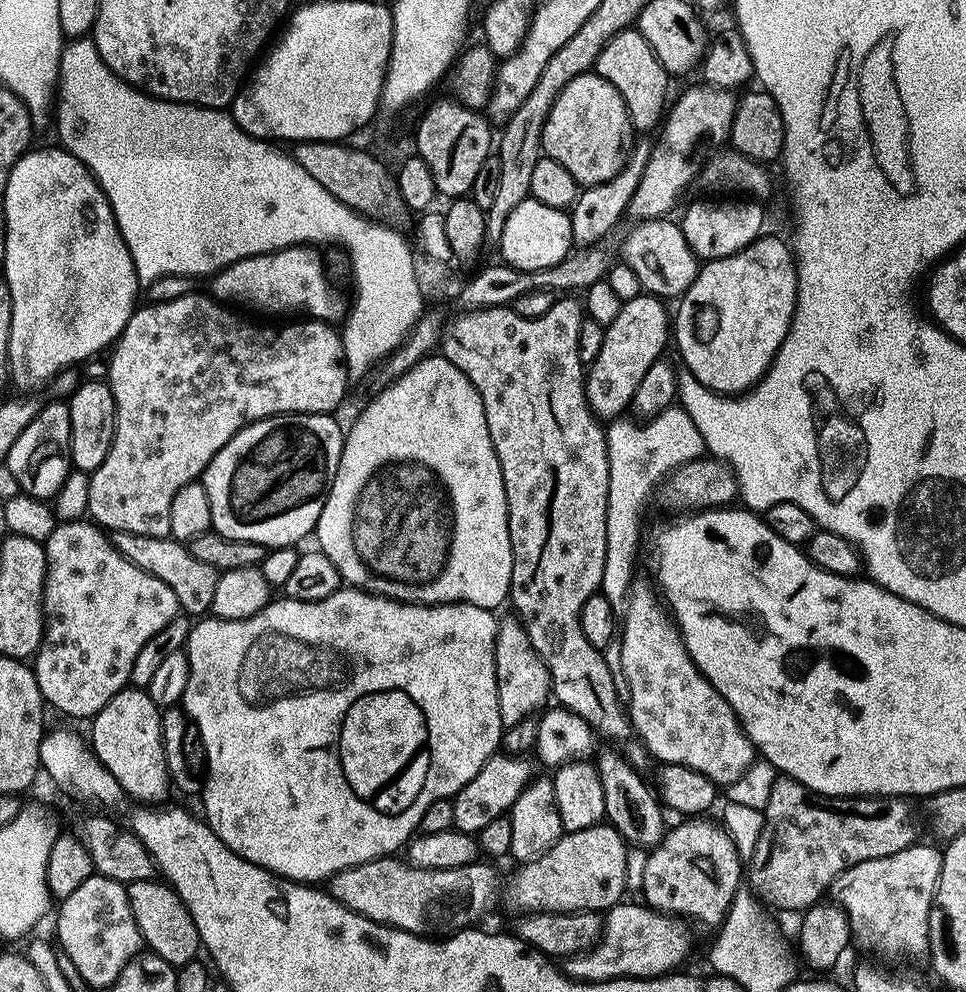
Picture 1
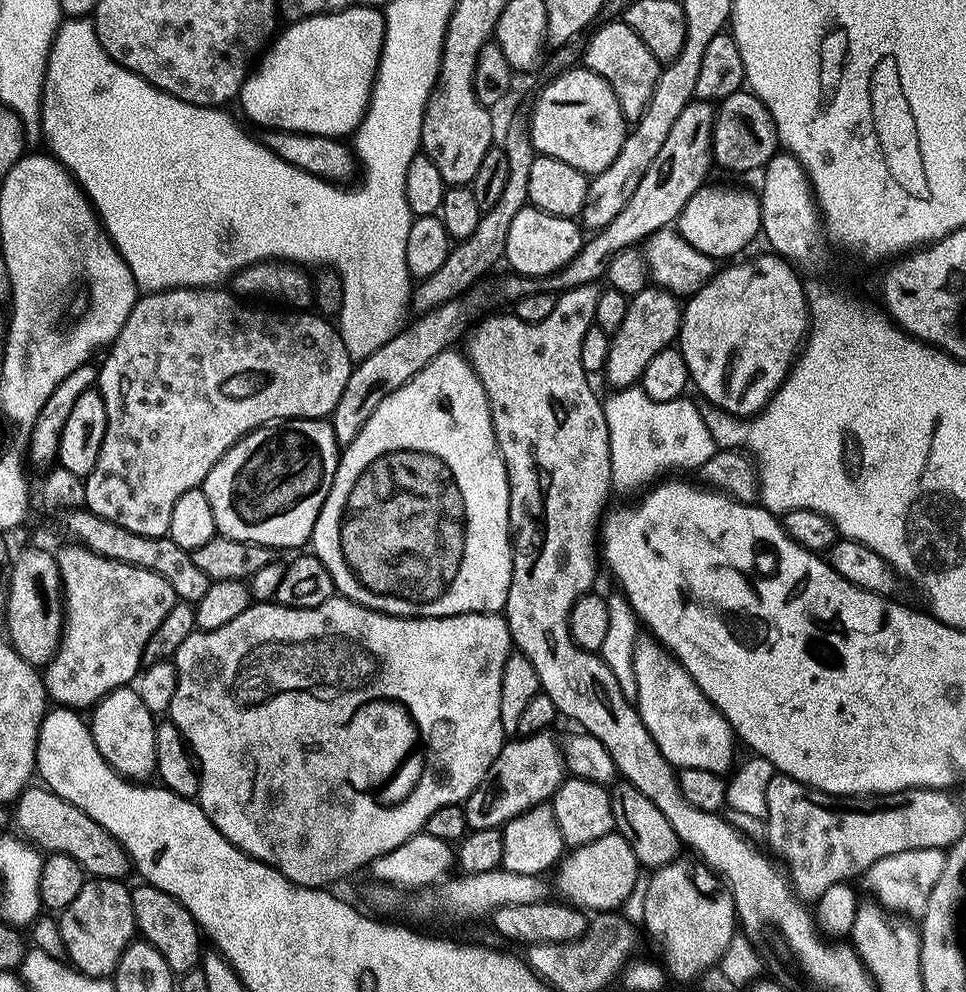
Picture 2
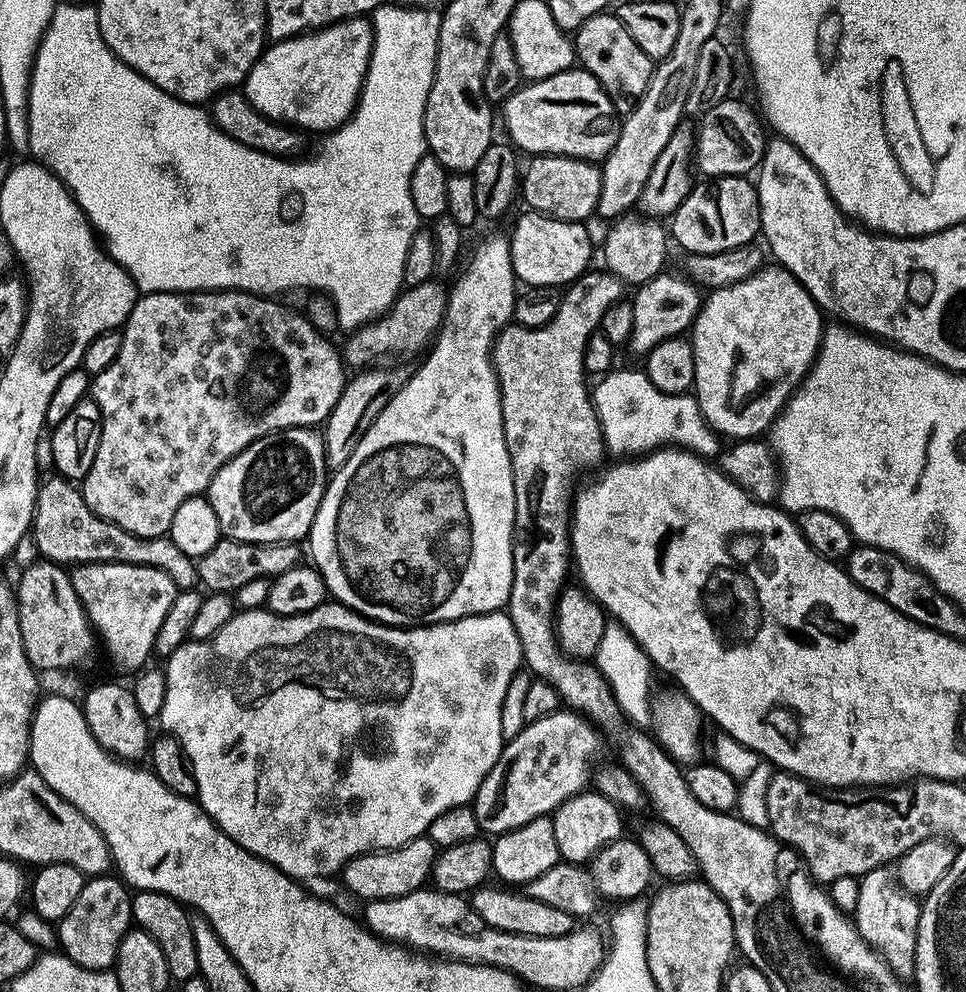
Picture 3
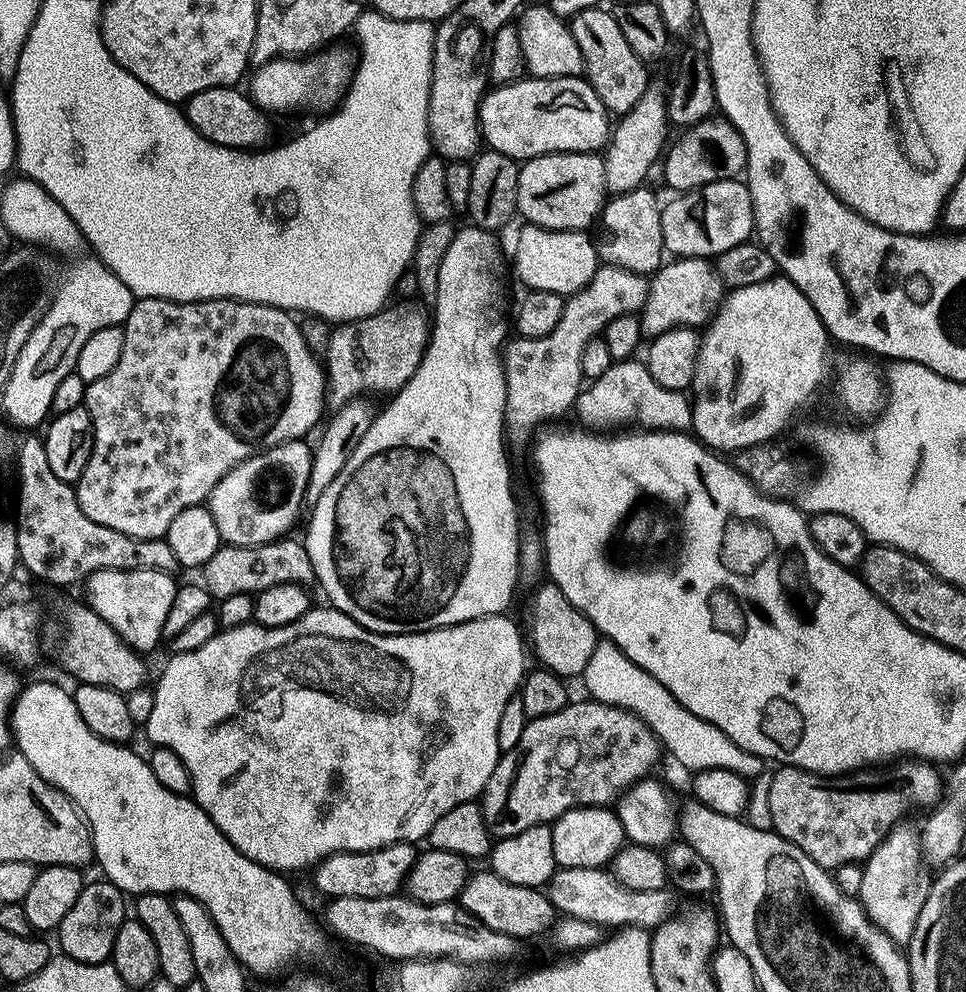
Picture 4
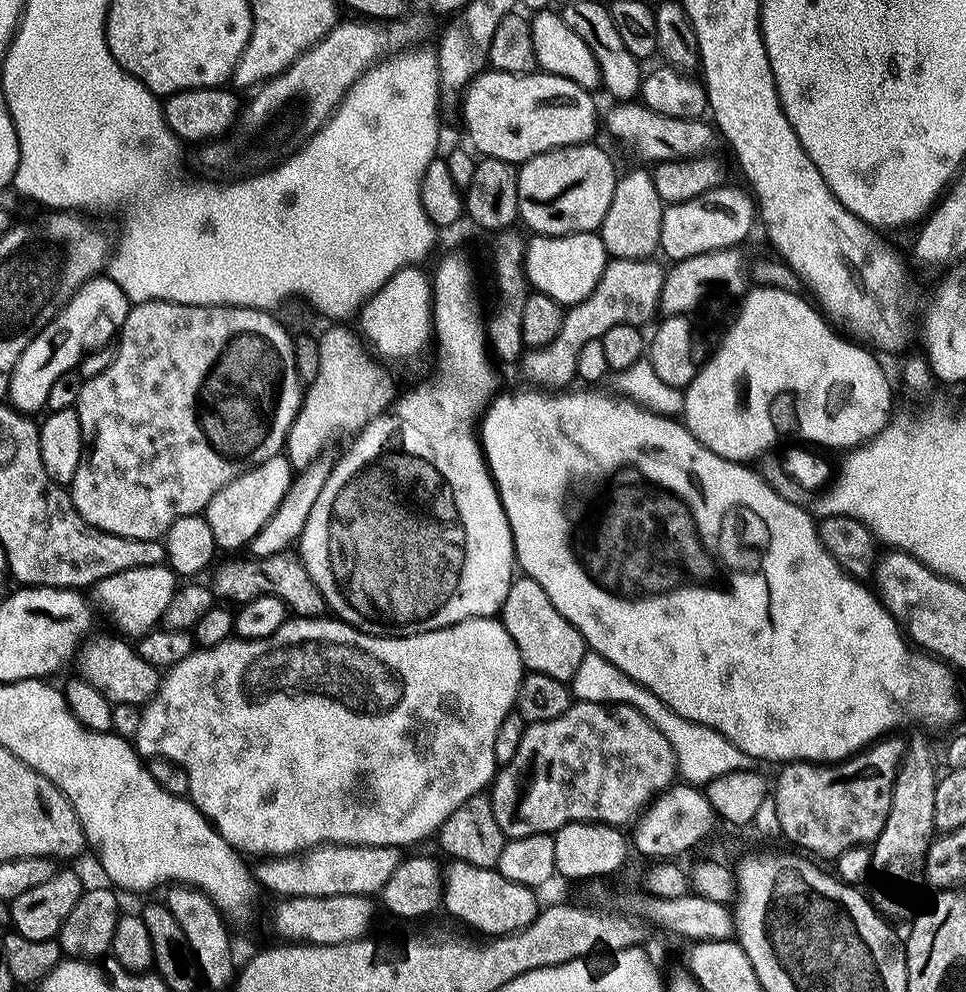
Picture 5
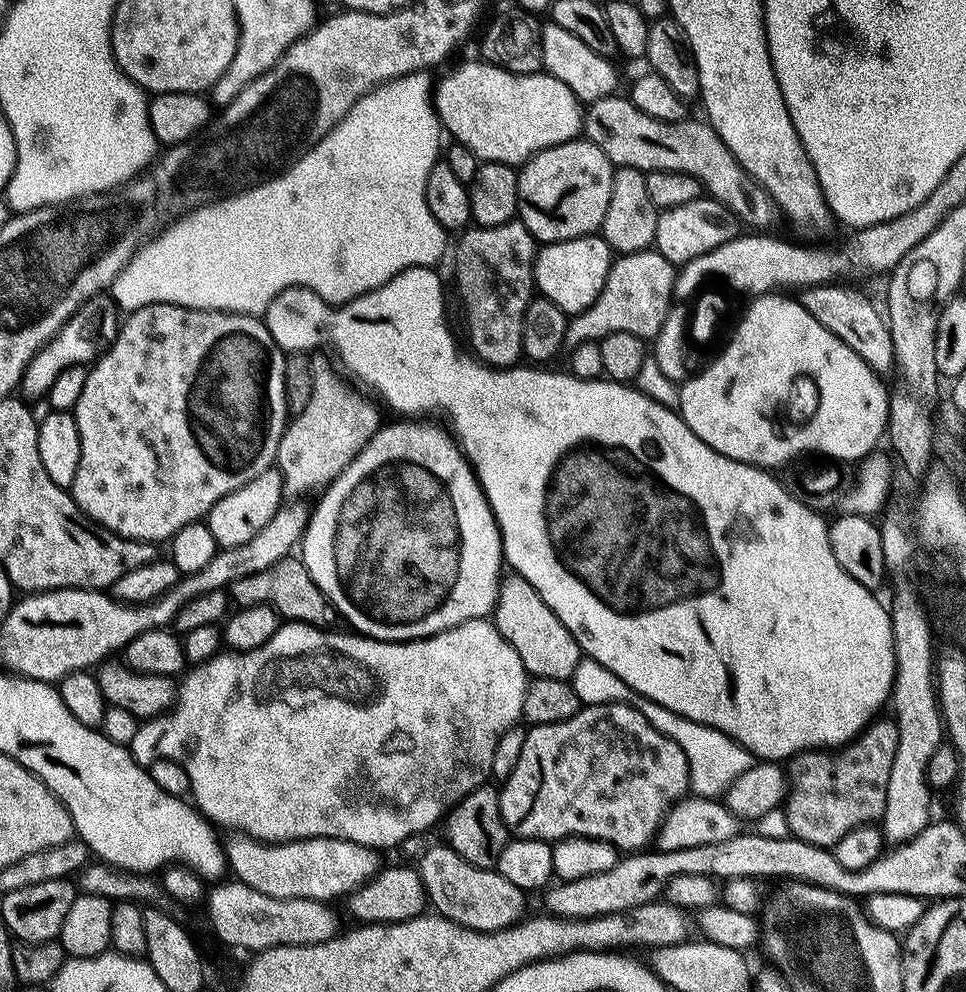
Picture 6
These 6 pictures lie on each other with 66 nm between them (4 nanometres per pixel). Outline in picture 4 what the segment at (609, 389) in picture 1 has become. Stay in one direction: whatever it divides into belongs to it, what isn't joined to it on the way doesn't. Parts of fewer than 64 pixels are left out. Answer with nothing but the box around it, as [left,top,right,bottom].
[638,256,725,338]

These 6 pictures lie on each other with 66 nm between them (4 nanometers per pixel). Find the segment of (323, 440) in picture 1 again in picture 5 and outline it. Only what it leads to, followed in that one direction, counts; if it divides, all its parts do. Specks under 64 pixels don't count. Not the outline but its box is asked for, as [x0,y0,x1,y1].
[206,454,294,549]

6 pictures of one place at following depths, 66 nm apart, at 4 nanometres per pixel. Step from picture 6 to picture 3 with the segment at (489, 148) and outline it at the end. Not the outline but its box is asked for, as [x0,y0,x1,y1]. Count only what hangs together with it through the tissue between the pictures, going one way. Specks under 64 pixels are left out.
[504,66,618,162]

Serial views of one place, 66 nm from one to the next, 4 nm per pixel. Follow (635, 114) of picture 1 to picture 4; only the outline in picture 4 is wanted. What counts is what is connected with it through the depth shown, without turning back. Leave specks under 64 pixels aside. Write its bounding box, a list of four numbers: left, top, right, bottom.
[570,6,650,117]

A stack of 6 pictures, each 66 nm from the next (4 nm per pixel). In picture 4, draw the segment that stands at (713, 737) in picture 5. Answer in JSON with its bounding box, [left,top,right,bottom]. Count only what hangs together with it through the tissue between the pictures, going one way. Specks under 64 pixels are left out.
[582,639,766,778]

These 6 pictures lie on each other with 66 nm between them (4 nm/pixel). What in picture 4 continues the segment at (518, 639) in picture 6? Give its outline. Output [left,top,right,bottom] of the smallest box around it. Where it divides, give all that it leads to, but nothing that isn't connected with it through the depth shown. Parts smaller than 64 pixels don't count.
[530,582,598,678]

